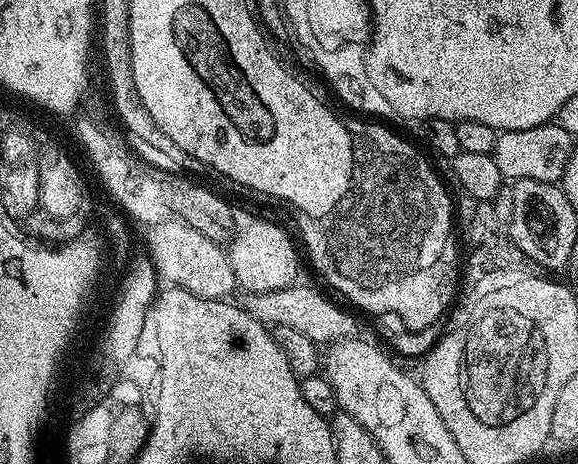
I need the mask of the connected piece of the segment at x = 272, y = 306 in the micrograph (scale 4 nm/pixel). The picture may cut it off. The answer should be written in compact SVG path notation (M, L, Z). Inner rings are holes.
M293 283L285 289L265 293L245 292L242 308L250 315L254 315L254 319L258 319L263 325L291 327L320 347L327 347L333 341L343 341L357 332L356 321L346 310L339 309L326 294L300 284Z

